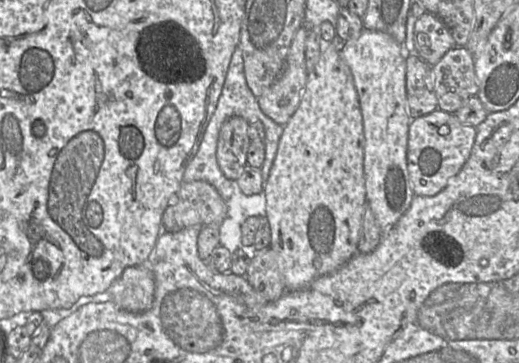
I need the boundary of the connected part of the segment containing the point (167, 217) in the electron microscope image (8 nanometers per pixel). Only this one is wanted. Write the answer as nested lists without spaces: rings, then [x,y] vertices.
[[[203,180],[182,182],[162,215],[162,231],[178,232],[194,225],[220,225],[227,204],[216,188]]]

